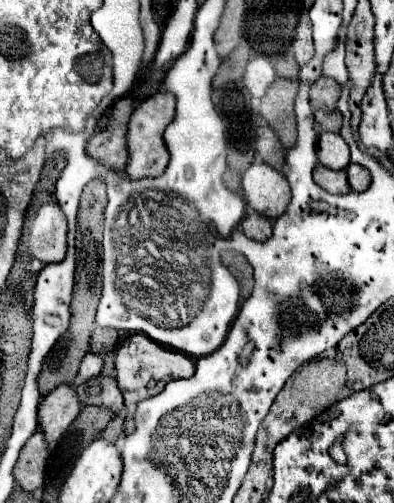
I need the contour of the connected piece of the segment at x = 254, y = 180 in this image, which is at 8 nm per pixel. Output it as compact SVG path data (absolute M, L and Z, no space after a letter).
M254 162L242 176L242 190L246 204L266 218L284 214L290 202L290 186L284 174L276 172L264 162Z

